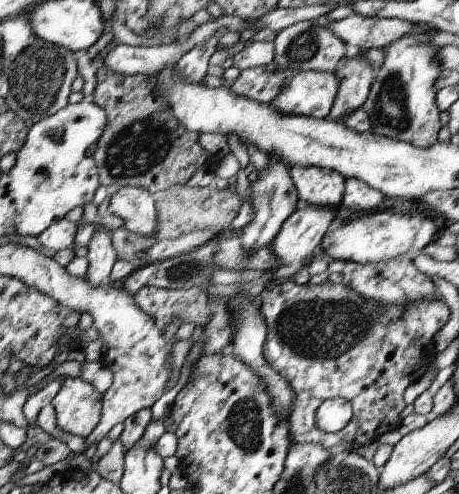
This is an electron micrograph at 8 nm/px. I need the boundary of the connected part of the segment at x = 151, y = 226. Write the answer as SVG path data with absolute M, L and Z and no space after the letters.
M125 186L117 190L109 190L107 214L119 216L125 228L135 236L155 234L155 224L157 224L155 198L145 188Z

